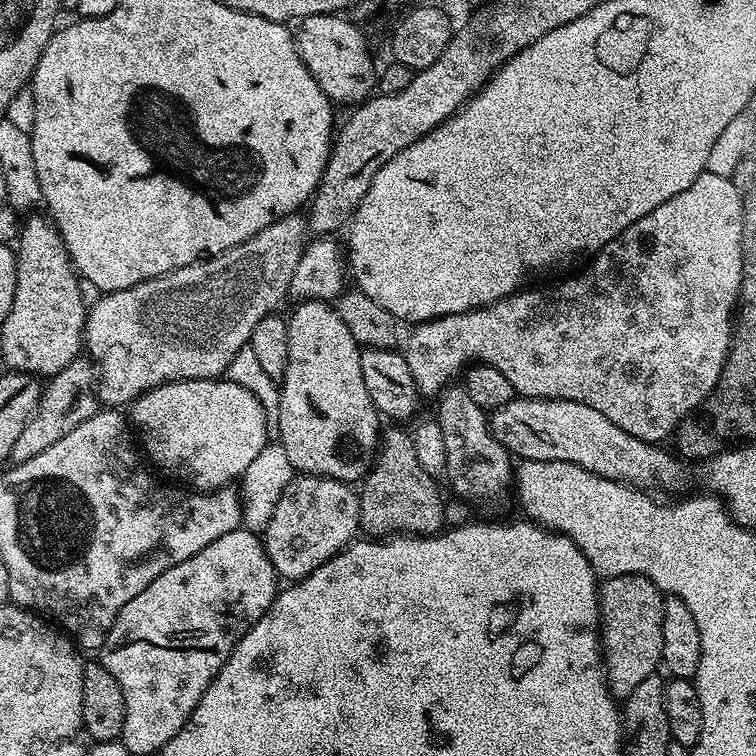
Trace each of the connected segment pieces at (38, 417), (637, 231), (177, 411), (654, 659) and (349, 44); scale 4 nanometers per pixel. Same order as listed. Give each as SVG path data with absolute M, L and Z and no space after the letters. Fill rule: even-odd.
M88 358L72 360L70 366L66 366L58 374L51 376L43 385L40 401L36 403L32 417L28 419L26 426L22 426L22 434L18 434L18 439L14 441L11 463L27 464L30 458L42 456L46 450L54 446L54 442L74 432L79 424L84 424L86 418L97 415L102 408L97 393L93 391L97 380L97 369ZM91 388L92 392L88 392Z
M674 194L674 198L670 198L666 202L662 202L662 206L658 206L654 210L650 210L650 214L646 214L642 218L638 218L638 222L631 224L626 230L622 230L622 234L618 234L614 239L612 239L608 244L605 244L595 256L591 257L588 269L585 270L581 276L569 275L567 278L569 280L564 280L561 282L557 288L531 288L531 286L525 287L523 290L517 290L512 293L511 296L502 298L498 302L493 304L487 304L485 308L475 308L469 312L450 312L441 315L439 318L428 318L423 322L417 323L416 328L408 337L403 337L402 340L402 351L404 354L404 361L406 366L410 366L410 374L414 378L416 383L416 389L420 391L421 397L428 398L428 396L433 396L433 398L439 397L441 393L445 391L453 383L452 380L461 375L469 366L475 364L489 364L494 366L498 370L502 370L502 374L506 374L506 378L510 382L510 386L514 386L514 390L520 396L533 396L539 400L569 400L570 402L582 402L586 406L591 406L592 409L598 410L598 414L603 414L605 418L610 418L610 422L614 422L614 426L618 426L622 430L626 430L626 434L630 434L634 438L639 440L647 440L649 442L664 442L664 440L673 435L679 424L684 421L684 417L693 415L699 409L700 405L707 400L709 394L712 392L713 388L716 387L718 378L722 374L724 369L724 363L728 357L728 350L732 346L732 330L734 327L734 313L738 308L738 301L741 299L741 295L736 293L736 284L740 284L740 276L743 273L743 256L740 250L740 216L738 218L730 218L730 216L718 216L716 212L692 212L690 208L690 202L688 202L688 196L686 194Z
M217 378L214 380L179 380L178 382L170 382L158 386L154 390L144 392L132 401L130 405L132 411L132 420L130 416L130 424L133 429L138 433L138 440L144 443L143 451L148 451L147 459L151 461L161 473L169 472L172 476L177 476L180 480L189 480L193 484L193 489L196 490L219 490L225 486L231 485L233 482L239 481L243 476L246 466L250 466L250 462L254 462L254 457L258 455L258 450L262 450L265 444L269 443L270 436L268 436L268 420L266 417L266 410L261 406L260 399L254 394L250 394L250 390L246 390L246 386L238 386L233 380L227 378Z
M626 574L607 577L599 585L602 663L608 691L616 698L627 698L642 678L650 678L661 667L662 610L665 597L660 596L657 581L645 576Z
M344 14L307 16L299 21L298 31L295 33L296 47L300 49L300 57L306 62L310 74L329 100L337 105L355 106L373 95L374 85L378 80L378 68L377 65L372 65L368 40L360 29L363 27L351 19L348 21L346 17Z

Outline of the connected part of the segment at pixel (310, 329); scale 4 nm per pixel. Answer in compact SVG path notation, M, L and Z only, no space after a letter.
M310 300L297 303L295 307L296 313L287 317L290 354L282 383L279 385L278 443L286 450L286 458L290 458L297 473L329 476L343 484L355 485L363 481L372 469L376 454L380 451L382 435L382 417L374 402L370 402L370 394L366 394L366 382L362 378L361 345L357 344L350 330L346 330L346 322L342 322L331 303Z

